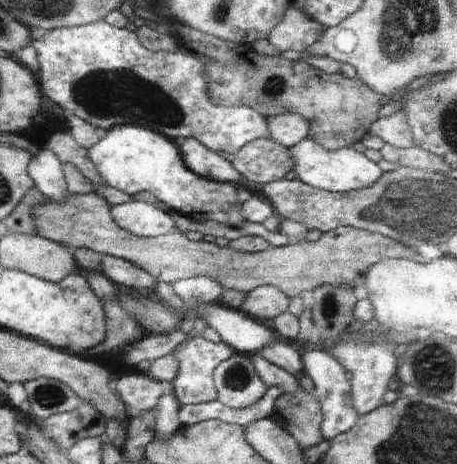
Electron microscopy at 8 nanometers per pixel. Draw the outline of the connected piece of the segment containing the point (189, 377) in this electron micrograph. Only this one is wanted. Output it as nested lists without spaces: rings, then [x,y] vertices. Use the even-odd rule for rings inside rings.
[[[194,337],[188,342],[177,346],[176,353],[179,369],[176,378],[173,380],[173,394],[180,406],[195,405],[217,399],[217,390],[214,386],[214,369],[224,360],[228,360],[234,354],[232,347],[226,343],[211,343],[204,337]]]

